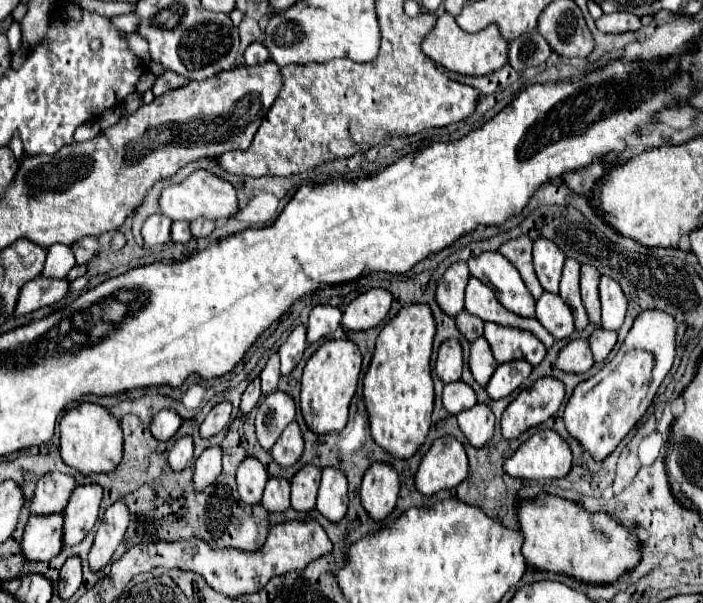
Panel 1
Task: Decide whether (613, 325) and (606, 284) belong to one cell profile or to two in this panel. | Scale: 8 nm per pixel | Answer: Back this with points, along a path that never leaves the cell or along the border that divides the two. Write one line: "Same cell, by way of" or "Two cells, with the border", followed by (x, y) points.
Same cell, by way of (608, 307)

